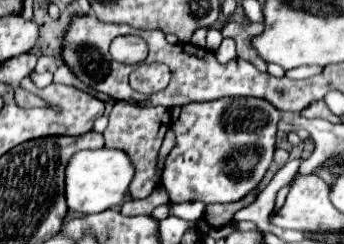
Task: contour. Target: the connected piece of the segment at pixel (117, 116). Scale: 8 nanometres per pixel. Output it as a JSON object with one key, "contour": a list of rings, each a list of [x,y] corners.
{"contour":[[[130,101],[114,103],[114,109],[110,113],[110,123],[104,131],[104,139],[106,139],[106,147],[122,149],[124,153],[128,153],[128,157],[134,163],[134,181],[130,183],[132,199],[144,199],[156,187],[156,181],[154,181],[156,157],[158,157],[162,139],[164,139],[166,131],[170,129],[170,121],[172,121],[170,109],[166,109],[166,107],[142,107],[142,105],[130,103]]]}

